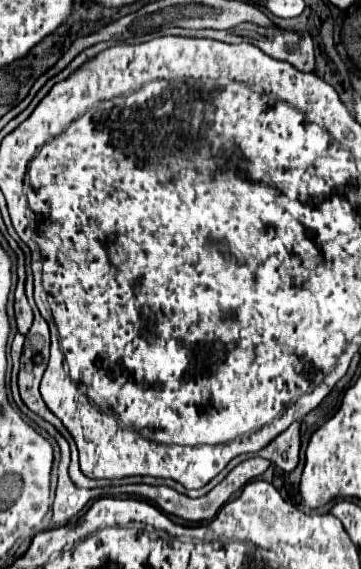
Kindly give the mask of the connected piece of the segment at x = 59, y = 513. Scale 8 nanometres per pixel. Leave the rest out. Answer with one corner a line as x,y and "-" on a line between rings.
40,420
38,426
42,426
58,444
62,450
62,460
60,460
60,476
58,476
58,486
56,486
56,498
52,506
52,522
56,526
66,524
70,518
74,518
90,500
96,500
90,496
90,490
80,490
68,476
68,464
70,464
70,448
66,438
46,420

